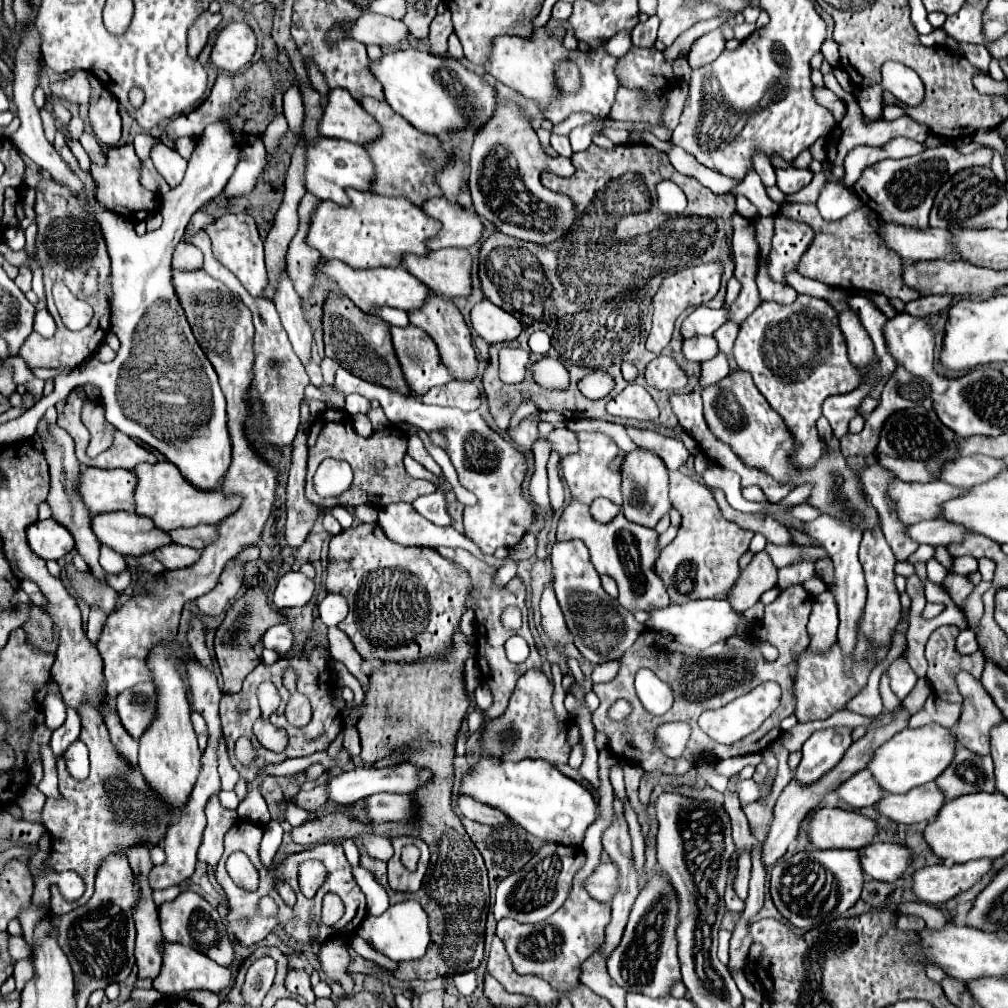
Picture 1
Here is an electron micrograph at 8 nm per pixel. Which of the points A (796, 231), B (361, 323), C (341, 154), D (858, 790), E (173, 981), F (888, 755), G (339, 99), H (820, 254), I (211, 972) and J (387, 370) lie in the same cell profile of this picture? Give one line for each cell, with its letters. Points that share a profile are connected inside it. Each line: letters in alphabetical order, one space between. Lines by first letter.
A
B J
C
D
E I
F
G
H

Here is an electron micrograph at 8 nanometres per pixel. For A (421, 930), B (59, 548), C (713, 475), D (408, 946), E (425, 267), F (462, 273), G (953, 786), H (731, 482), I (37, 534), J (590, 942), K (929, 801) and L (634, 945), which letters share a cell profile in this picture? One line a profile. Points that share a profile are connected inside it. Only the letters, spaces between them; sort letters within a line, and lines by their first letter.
A D
B I
C H
E F
G
J
K
L

